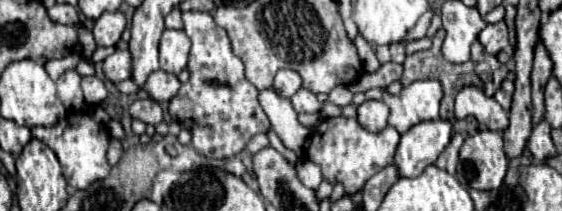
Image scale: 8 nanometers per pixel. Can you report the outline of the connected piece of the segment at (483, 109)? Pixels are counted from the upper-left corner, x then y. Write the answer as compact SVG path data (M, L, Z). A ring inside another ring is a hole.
M467 85L457 93L455 115L457 119L471 115L491 131L503 131L507 127L507 111L503 111L493 97L487 97L475 85Z

